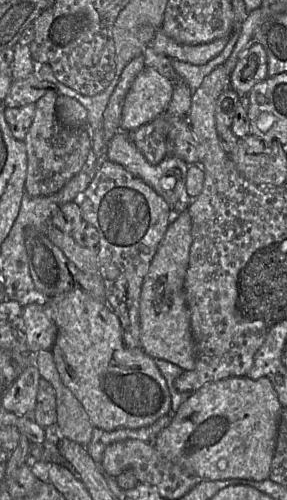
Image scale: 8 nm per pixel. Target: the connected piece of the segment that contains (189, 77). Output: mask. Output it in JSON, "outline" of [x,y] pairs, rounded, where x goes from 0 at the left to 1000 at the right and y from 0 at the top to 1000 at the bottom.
{"outline":[[[812,62],[798,82],[777,102],[707,130],[672,130],[617,118],[599,118],[599,132],[610,144],[655,168],[676,184],[704,168],[711,156],[725,152],[753,134],[780,128],[801,114],[833,76],[833,62]]]}

